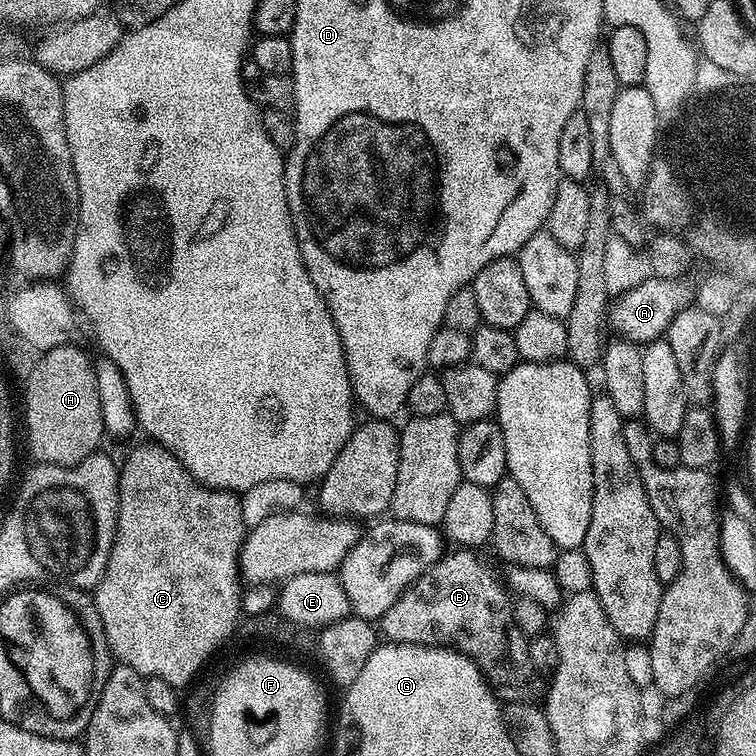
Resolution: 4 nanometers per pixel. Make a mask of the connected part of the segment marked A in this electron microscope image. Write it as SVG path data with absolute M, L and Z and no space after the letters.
M649 278L634 286L628 292L621 292L611 301L606 312L606 320L617 337L643 346L652 340L661 339L667 333L670 322L683 308L689 307L697 299L697 285L688 278L657 280Z

